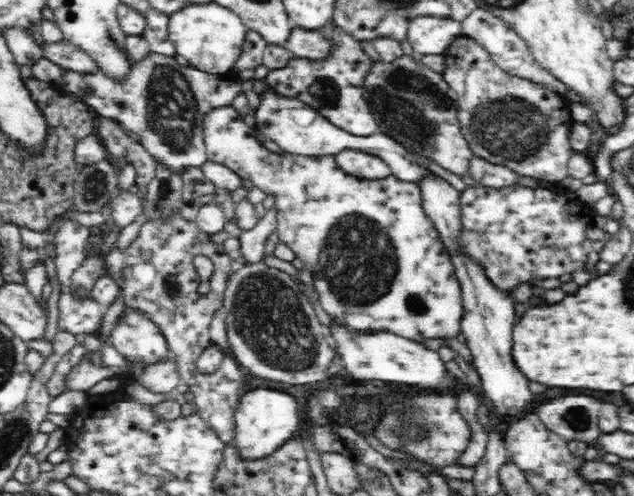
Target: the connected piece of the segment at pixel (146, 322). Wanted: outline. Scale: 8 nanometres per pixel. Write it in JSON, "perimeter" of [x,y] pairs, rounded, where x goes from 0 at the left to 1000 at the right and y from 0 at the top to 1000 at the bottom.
{"perimeter":[[[199,615],[177,655],[166,683],[189,714],[218,722],[235,734],[265,708],[263,690],[251,659],[230,629]]]}

